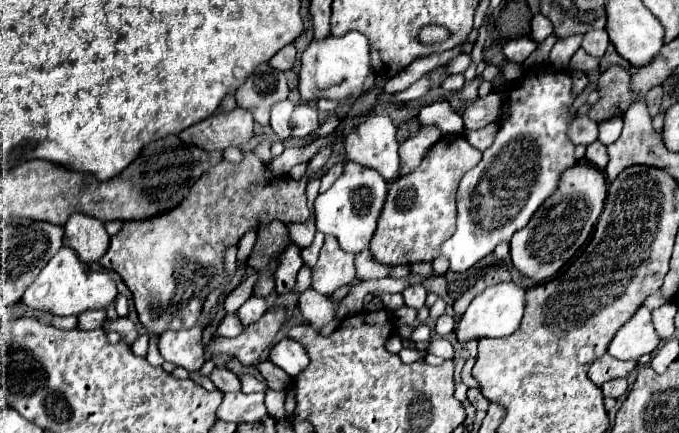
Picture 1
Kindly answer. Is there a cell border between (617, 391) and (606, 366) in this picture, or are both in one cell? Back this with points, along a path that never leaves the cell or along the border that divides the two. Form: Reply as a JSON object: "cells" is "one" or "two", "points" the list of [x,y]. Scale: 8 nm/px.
{"cells":"two","points":[[600,387],[602,386],[602,384],[604,384],[604,382],[608,382],[608,380],[615,380],[618,378],[626,379]]}

